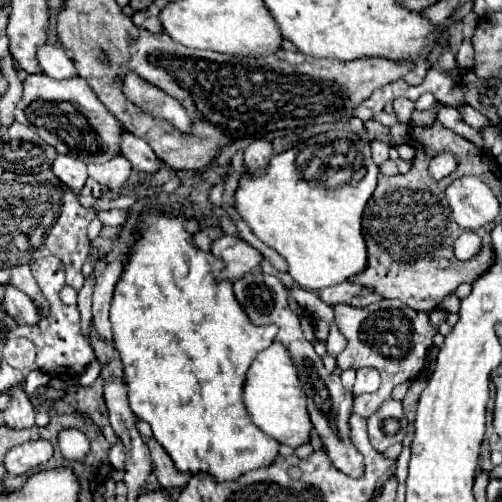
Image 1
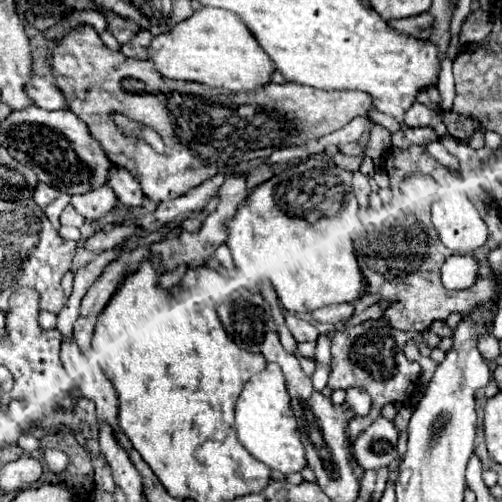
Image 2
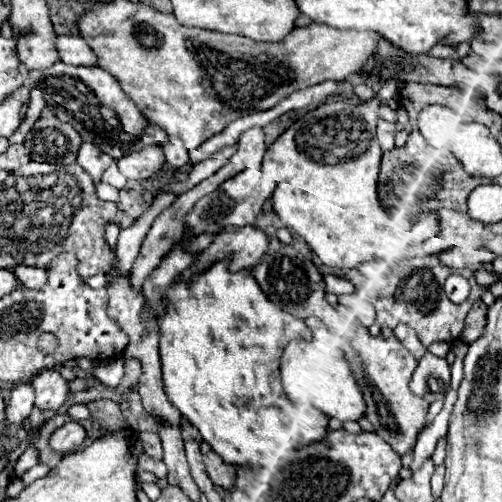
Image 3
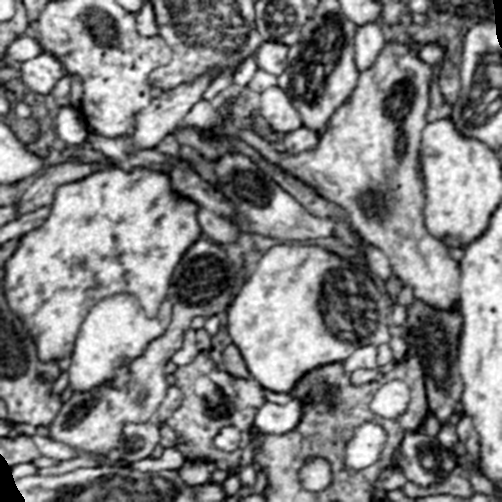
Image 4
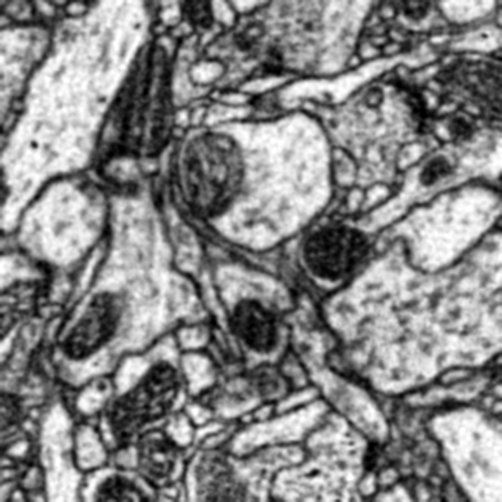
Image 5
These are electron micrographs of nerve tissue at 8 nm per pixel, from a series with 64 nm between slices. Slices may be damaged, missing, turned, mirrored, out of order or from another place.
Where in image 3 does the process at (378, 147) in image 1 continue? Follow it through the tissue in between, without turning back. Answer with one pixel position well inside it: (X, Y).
(386, 131)

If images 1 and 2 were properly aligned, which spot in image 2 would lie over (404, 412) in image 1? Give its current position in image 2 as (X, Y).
(392, 434)

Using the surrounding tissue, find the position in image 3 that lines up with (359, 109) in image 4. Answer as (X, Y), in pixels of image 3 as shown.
(146, 81)

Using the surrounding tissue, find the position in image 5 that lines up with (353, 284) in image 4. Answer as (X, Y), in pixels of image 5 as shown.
(196, 189)

